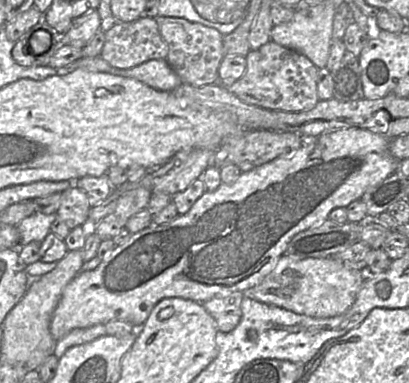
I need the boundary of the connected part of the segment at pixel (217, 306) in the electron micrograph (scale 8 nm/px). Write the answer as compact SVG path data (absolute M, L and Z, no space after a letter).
M233 292L202 303L217 324L218 332L229 333L236 328L242 317L241 304L245 293Z

